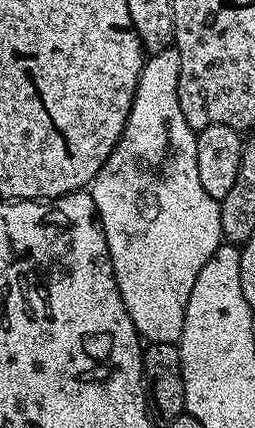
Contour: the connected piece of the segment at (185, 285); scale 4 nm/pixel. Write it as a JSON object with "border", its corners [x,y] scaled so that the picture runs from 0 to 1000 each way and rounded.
{"border":[[[647,112],[561,147],[486,304],[439,360],[345,439],[424,565],[455,668],[502,724],[502,743],[518,743],[545,787],[592,804],[698,801],[722,771],[725,720],[773,643],[875,568],[863,474],[831,463],[831,453],[816,453],[816,444],[800,444],[784,425],[784,395],[769,390],[776,322],[769,301],[737,294],[722,257],[706,257],[702,192],[706,126],[694,112]]]}

